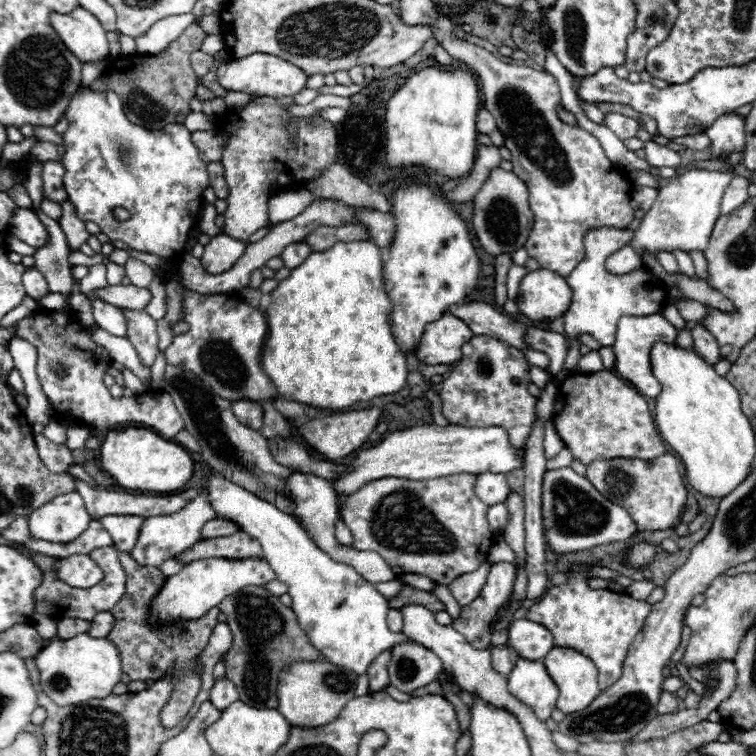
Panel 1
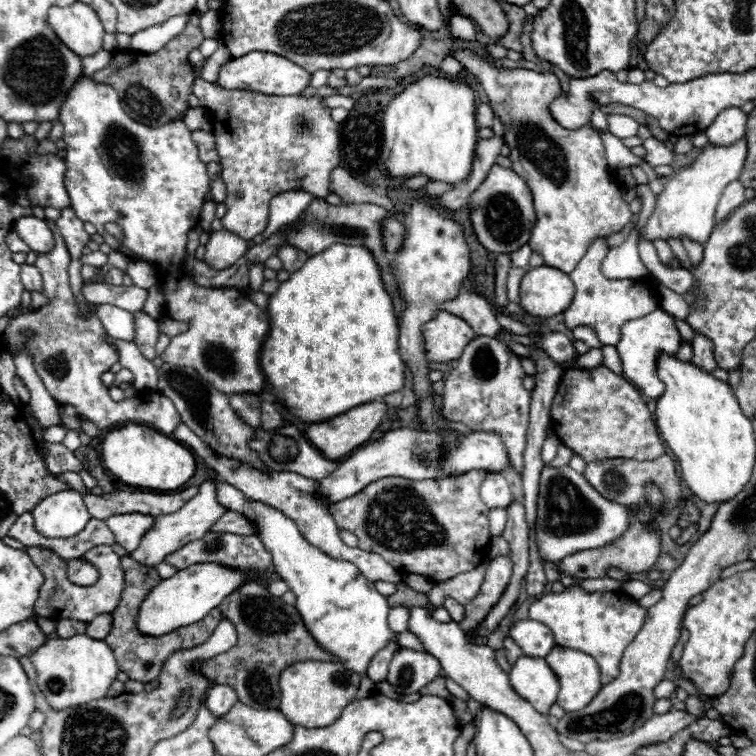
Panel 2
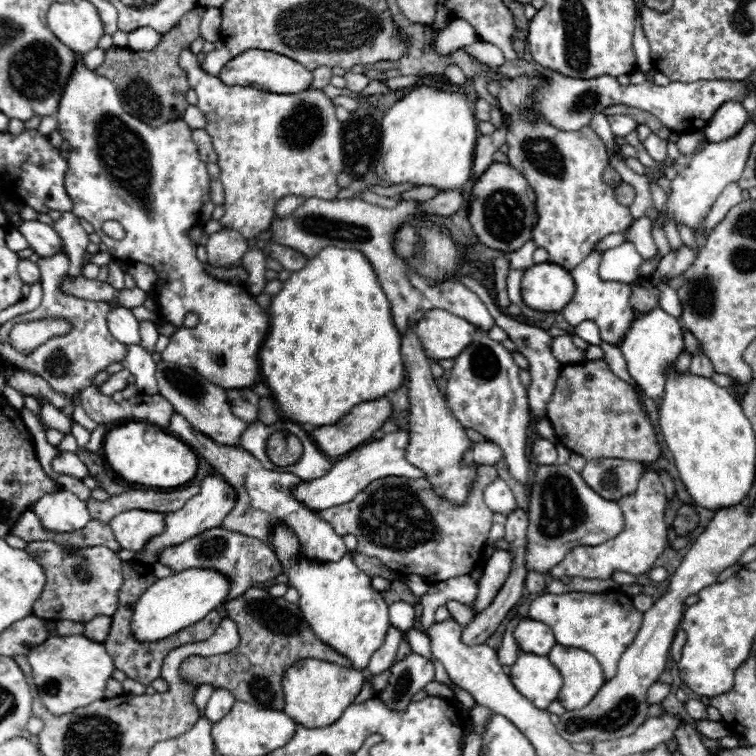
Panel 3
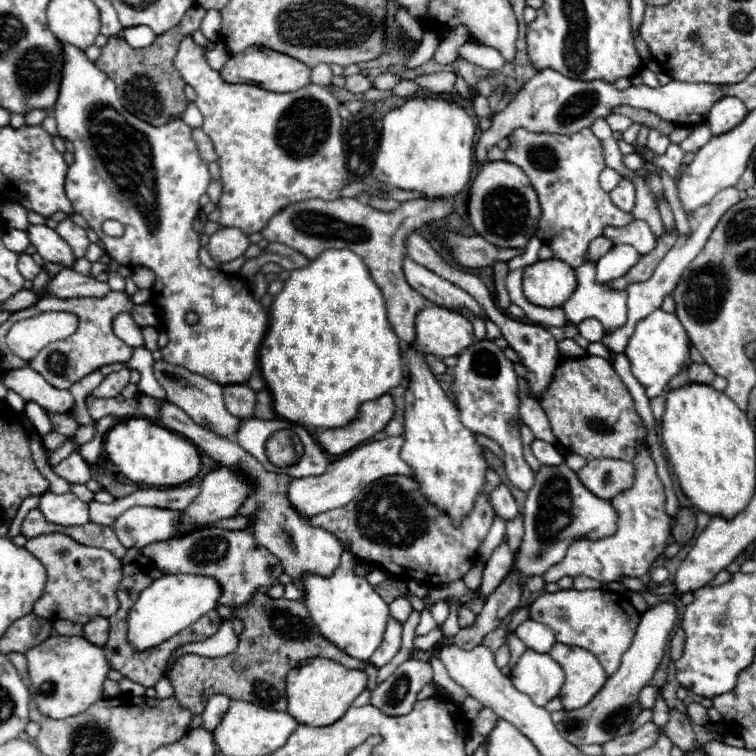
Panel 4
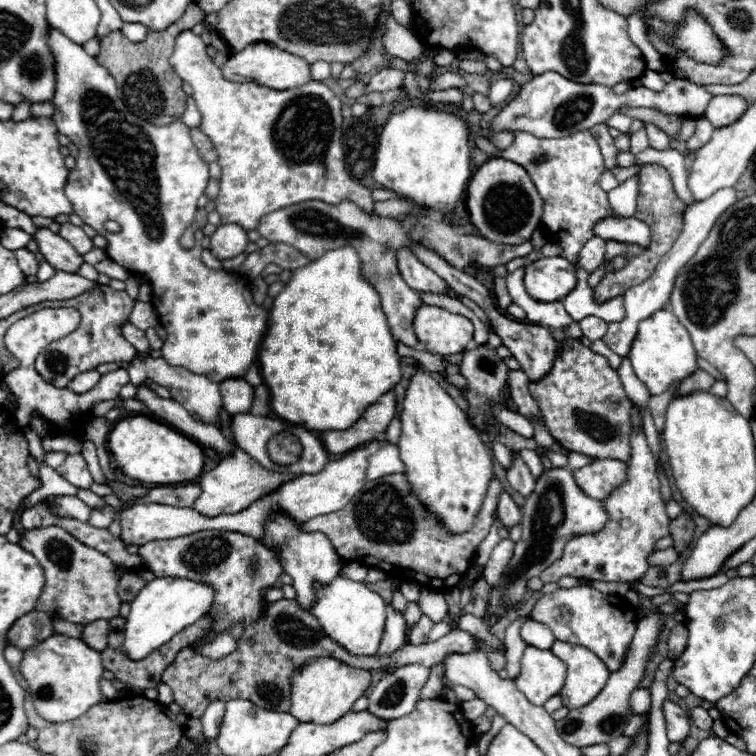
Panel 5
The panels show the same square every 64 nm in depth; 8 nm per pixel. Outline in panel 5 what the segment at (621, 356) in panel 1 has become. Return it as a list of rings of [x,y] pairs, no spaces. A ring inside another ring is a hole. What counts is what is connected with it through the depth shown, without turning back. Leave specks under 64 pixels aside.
[[[658,310],[650,318],[642,320],[638,326],[638,334],[632,342],[628,354],[634,374],[642,380],[652,396],[662,394],[672,382],[684,380],[698,368],[696,364],[696,350],[692,346],[688,330],[680,324],[680,320],[670,310]]]

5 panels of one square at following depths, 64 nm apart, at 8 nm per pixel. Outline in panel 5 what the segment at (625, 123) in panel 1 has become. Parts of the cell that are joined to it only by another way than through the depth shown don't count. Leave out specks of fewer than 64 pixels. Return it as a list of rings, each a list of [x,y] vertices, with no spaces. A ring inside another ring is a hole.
[[[618,112],[610,118],[610,126],[620,130],[620,132],[627,132],[630,124],[632,124],[632,120],[628,116],[624,116],[624,114],[618,114]]]

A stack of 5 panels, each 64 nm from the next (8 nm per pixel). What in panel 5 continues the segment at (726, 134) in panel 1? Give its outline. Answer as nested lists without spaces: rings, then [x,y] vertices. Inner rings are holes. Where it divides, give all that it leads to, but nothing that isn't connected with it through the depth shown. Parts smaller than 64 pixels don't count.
[[[714,96],[704,116],[712,122],[714,128],[722,128],[734,124],[740,118],[740,114],[744,114],[746,108],[748,104],[742,96]]]

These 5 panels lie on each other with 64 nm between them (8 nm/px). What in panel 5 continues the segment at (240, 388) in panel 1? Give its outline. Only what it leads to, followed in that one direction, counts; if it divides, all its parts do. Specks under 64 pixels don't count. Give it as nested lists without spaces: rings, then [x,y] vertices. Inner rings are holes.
[[[50,28],[50,38],[48,38],[48,40],[50,40],[48,44],[50,44],[50,50],[52,50],[52,54],[54,54],[54,60],[56,60],[56,94],[54,94],[54,102],[52,102],[52,104],[54,104],[54,116],[52,116],[52,118],[54,118],[54,122],[56,122],[58,132],[64,134],[64,136],[68,136],[68,138],[72,140],[72,144],[80,150],[78,162],[76,162],[76,166],[70,170],[68,180],[66,180],[66,188],[64,188],[66,198],[70,198],[70,202],[72,202],[72,206],[74,206],[74,214],[78,214],[88,226],[92,226],[98,234],[102,234],[102,236],[106,238],[106,242],[108,242],[108,244],[106,244],[106,254],[108,254],[110,260],[114,260],[116,264],[124,266],[124,268],[130,270],[132,274],[144,274],[144,276],[150,280],[150,284],[154,286],[154,300],[152,300],[152,304],[156,306],[156,314],[158,314],[158,318],[160,318],[160,324],[164,326],[164,330],[166,330],[166,334],[168,334],[168,336],[166,336],[166,342],[164,342],[164,346],[162,346],[162,358],[164,358],[166,362],[174,364],[174,366],[184,366],[184,368],[188,368],[188,370],[194,372],[194,374],[204,374],[204,376],[210,378],[212,382],[222,382],[222,380],[226,380],[226,378],[244,378],[244,374],[248,372],[248,368],[256,362],[256,354],[258,354],[260,340],[262,340],[264,334],[266,334],[266,328],[268,328],[268,310],[264,310],[262,306],[258,306],[258,304],[254,302],[250,290],[246,288],[246,284],[244,284],[242,280],[238,280],[236,276],[232,276],[232,274],[228,274],[228,272],[224,272],[224,270],[212,270],[212,268],[206,268],[206,266],[204,266],[204,262],[202,262],[202,258],[200,258],[200,254],[202,254],[202,244],[200,244],[200,242],[202,242],[204,234],[202,234],[200,230],[194,234],[194,238],[196,238],[194,248],[186,250],[186,248],[180,246],[180,238],[182,238],[184,230],[194,222],[194,216],[196,216],[196,210],[198,210],[198,204],[196,204],[196,202],[198,202],[198,198],[204,194],[204,190],[206,190],[206,186],[208,186],[208,180],[210,180],[210,176],[208,176],[208,164],[202,162],[202,158],[198,156],[198,150],[196,150],[196,146],[194,146],[194,142],[192,142],[192,138],[190,138],[190,128],[188,128],[186,124],[182,124],[180,120],[178,120],[178,122],[172,122],[172,124],[168,124],[168,126],[152,126],[152,124],[136,118],[134,114],[130,114],[130,112],[126,110],[124,102],[118,98],[114,78],[108,74],[106,68],[102,68],[102,66],[98,64],[98,60],[96,60],[94,56],[88,56],[82,46],[70,42],[70,40],[68,40],[62,32],[58,32],[58,30],[52,30],[52,28]],[[106,220],[118,222],[118,224],[122,226],[122,230],[116,232],[116,234],[110,234],[110,232],[102,230]]]

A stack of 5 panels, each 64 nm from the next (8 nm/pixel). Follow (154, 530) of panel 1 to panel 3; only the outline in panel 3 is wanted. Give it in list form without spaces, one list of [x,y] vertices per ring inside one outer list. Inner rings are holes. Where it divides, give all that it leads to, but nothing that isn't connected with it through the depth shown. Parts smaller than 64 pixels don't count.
[[[206,476],[206,478],[200,482],[200,494],[196,494],[194,498],[190,498],[184,508],[166,514],[166,518],[164,518],[164,522],[166,522],[164,534],[150,538],[150,540],[146,542],[146,546],[144,546],[140,552],[136,552],[136,560],[146,562],[146,564],[156,564],[156,562],[158,562],[158,554],[160,554],[164,548],[182,544],[182,542],[186,542],[188,538],[194,538],[194,536],[198,536],[198,534],[210,530],[210,528],[216,528],[216,526],[224,520],[224,516],[226,516],[226,514],[234,508],[234,504],[236,504],[232,492],[234,492],[234,488],[232,488],[230,484],[226,484],[226,482],[222,480],[222,476]]]

